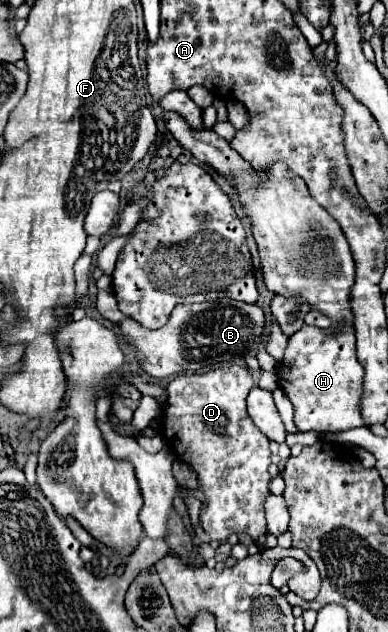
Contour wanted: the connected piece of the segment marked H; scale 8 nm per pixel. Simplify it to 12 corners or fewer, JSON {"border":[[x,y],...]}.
{"border":[[303,326],[277,377],[301,432],[361,426],[355,332]]}

